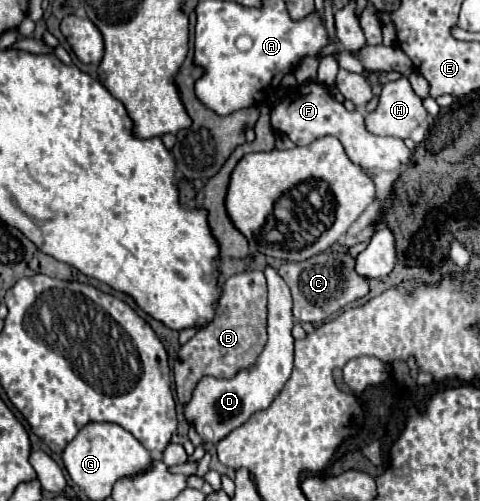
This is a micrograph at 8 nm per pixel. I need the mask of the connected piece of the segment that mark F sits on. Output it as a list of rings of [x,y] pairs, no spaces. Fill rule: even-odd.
[[[305,83],[305,85],[295,87],[293,91],[289,91],[287,97],[271,109],[271,125],[277,133],[287,135],[295,145],[309,145],[311,141],[325,137],[325,135],[337,137],[341,141],[341,145],[345,147],[345,153],[349,155],[349,159],[371,177],[375,177],[381,171],[399,173],[407,167],[407,163],[411,159],[411,151],[403,143],[403,139],[371,135],[365,129],[363,111],[359,111],[359,109],[347,111],[343,107],[343,103],[335,101],[335,97],[327,91],[327,87],[323,87],[319,83]]]

